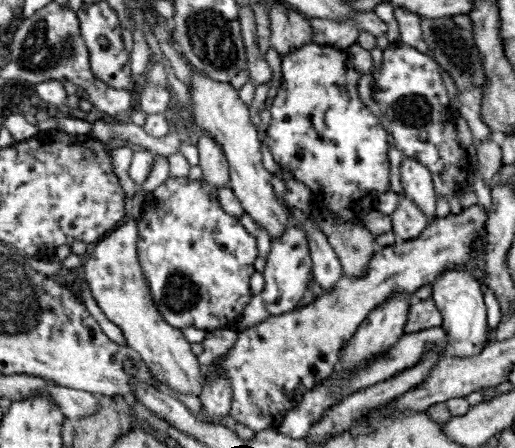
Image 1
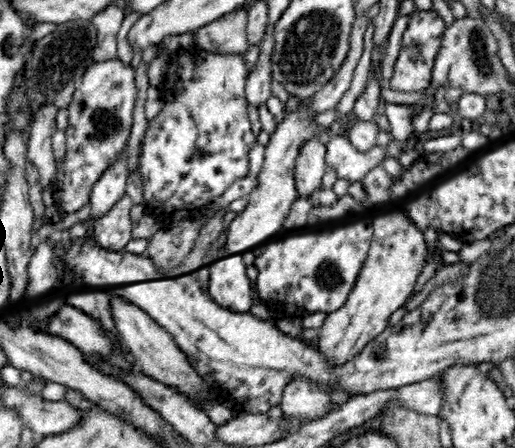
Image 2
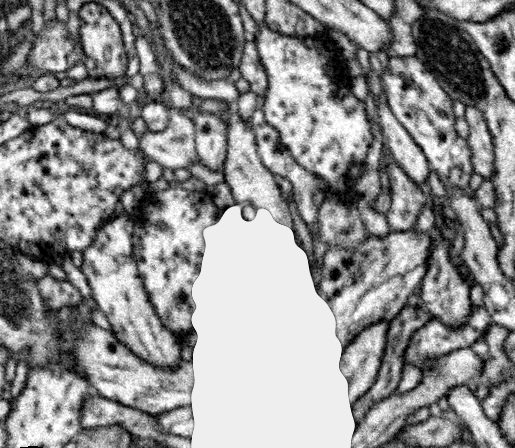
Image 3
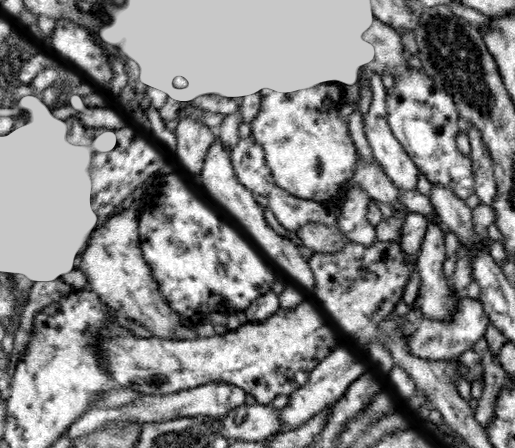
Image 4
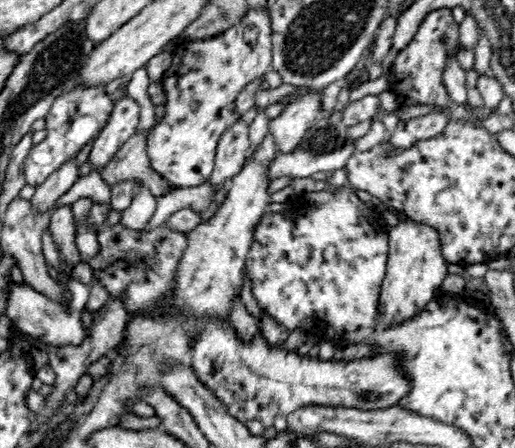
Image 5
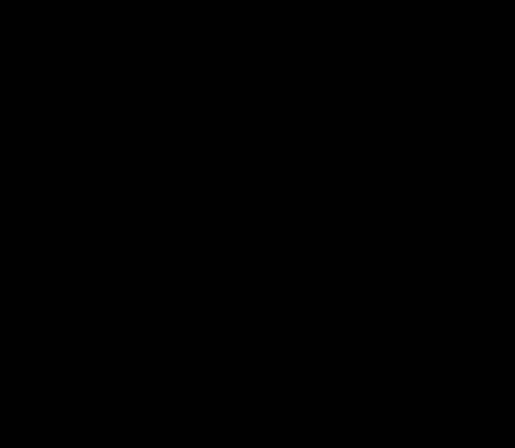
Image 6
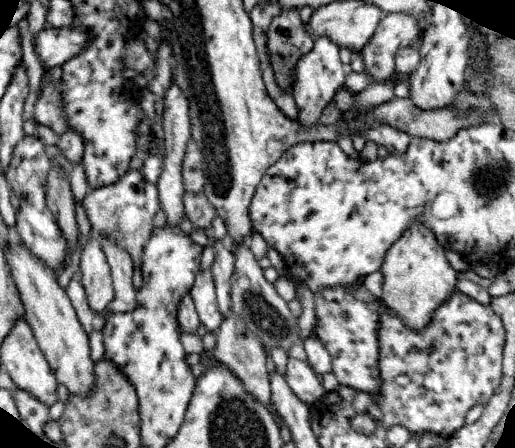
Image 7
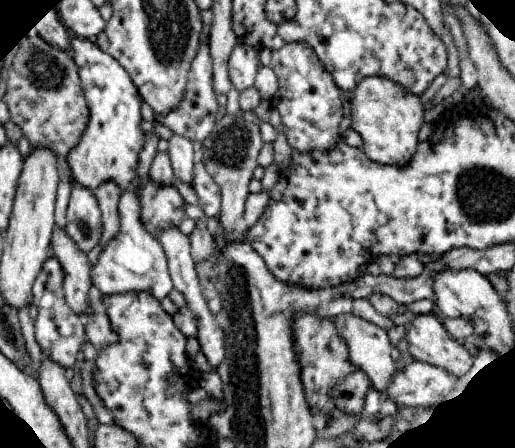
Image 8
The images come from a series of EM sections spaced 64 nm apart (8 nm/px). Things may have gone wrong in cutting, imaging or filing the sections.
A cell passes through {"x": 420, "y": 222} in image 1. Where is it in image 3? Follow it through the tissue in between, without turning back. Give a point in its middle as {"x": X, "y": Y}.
{"x": 407, "y": 203}

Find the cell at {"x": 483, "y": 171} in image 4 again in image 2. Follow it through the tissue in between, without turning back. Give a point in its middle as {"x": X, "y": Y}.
{"x": 38, "y": 150}

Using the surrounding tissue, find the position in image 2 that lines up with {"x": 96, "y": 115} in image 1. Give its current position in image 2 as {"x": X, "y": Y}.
{"x": 424, "y": 132}

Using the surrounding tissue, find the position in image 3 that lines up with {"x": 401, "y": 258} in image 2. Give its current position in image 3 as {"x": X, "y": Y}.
{"x": 110, "y": 276}

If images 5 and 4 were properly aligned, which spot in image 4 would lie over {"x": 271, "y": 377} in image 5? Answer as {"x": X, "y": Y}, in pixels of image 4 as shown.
{"x": 259, "y": 352}

